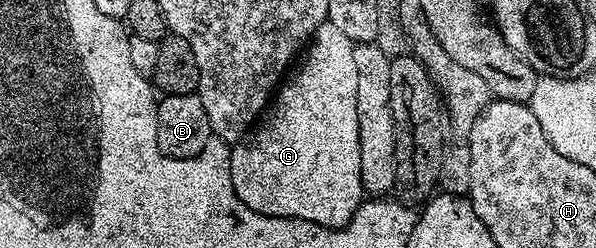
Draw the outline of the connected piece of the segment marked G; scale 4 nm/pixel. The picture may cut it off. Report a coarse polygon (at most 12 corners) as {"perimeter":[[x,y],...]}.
{"perimeter":[[355,44],[302,68],[230,148],[256,213],[337,229],[364,202]]}

